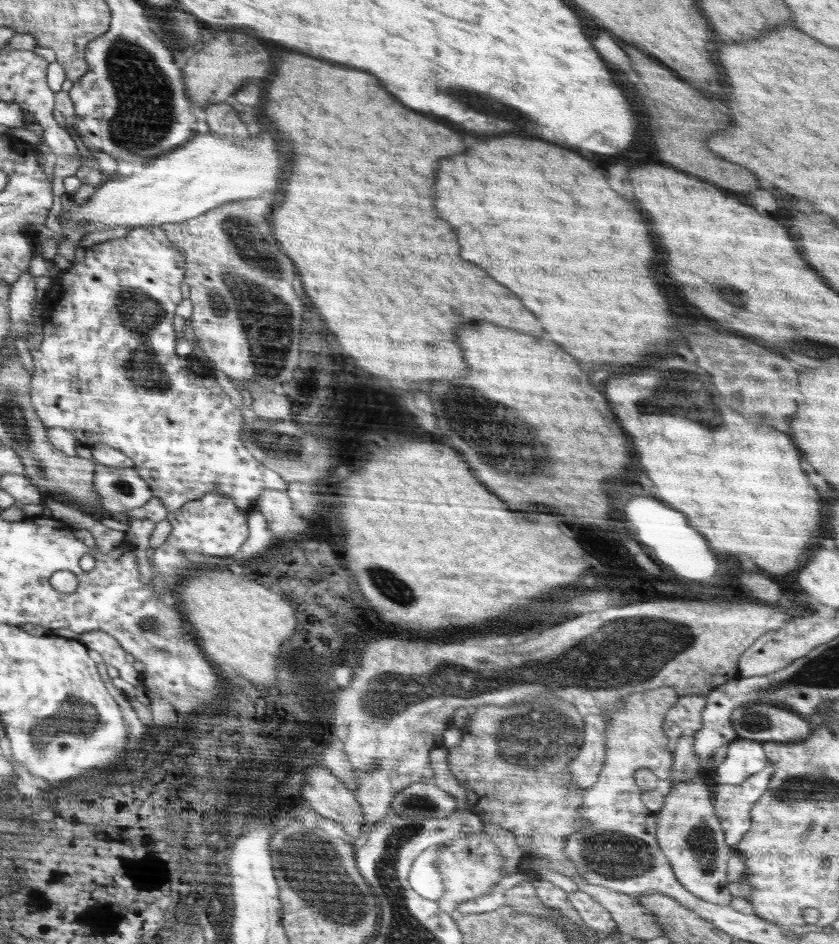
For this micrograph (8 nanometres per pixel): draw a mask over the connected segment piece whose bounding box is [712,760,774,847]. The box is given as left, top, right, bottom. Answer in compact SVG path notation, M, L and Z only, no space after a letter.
M768 760L766 768L752 774L742 784L712 785L715 816L720 821L728 846L734 847L750 830L750 810L766 792L772 774L774 764Z

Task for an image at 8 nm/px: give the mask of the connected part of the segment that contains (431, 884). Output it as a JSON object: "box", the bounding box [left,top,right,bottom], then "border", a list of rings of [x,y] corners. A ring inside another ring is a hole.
{"box":[408,844,442,900],"border":[[[434,844],[420,852],[414,859],[408,880],[410,886],[428,900],[438,900],[442,896],[442,882],[436,872],[435,860],[438,857],[438,844]]]}

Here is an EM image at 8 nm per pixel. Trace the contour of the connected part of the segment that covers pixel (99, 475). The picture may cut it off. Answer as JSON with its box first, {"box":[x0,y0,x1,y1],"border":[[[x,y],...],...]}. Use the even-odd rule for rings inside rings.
{"box":[52,462,152,516],"border":[[[100,462],[96,463],[94,476],[94,491],[100,501],[100,506],[94,511],[90,504],[78,502],[70,494],[54,494],[52,498],[72,505],[84,513],[94,516],[105,515],[106,512],[126,512],[141,507],[152,497],[152,490],[148,484],[136,473],[136,468],[106,468]]]}

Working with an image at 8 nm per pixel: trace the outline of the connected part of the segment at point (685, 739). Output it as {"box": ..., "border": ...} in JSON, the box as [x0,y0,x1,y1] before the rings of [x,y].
{"box":[662,734,699,791],"border":[[[684,734],[680,736],[676,742],[676,748],[672,752],[672,775],[662,781],[662,787],[665,791],[672,786],[676,786],[678,782],[686,782],[686,780],[694,779],[699,776],[698,756],[694,752],[694,736],[692,734]]]}

